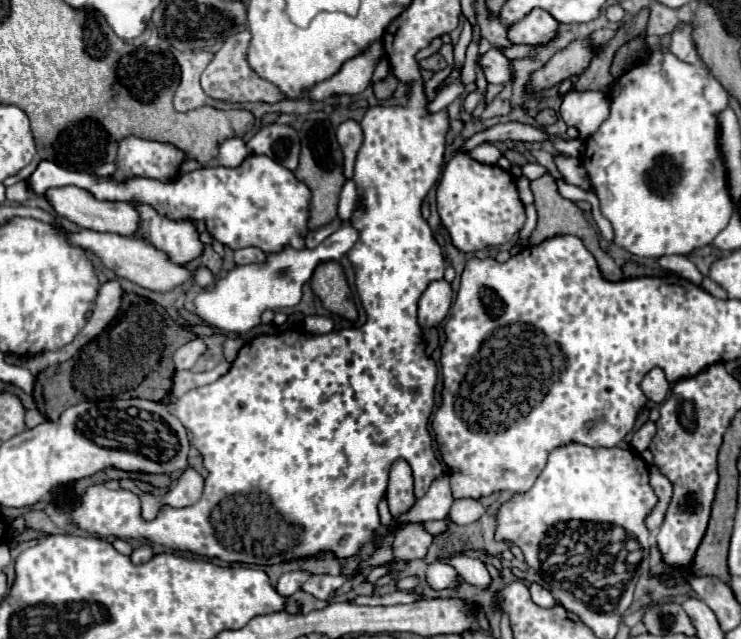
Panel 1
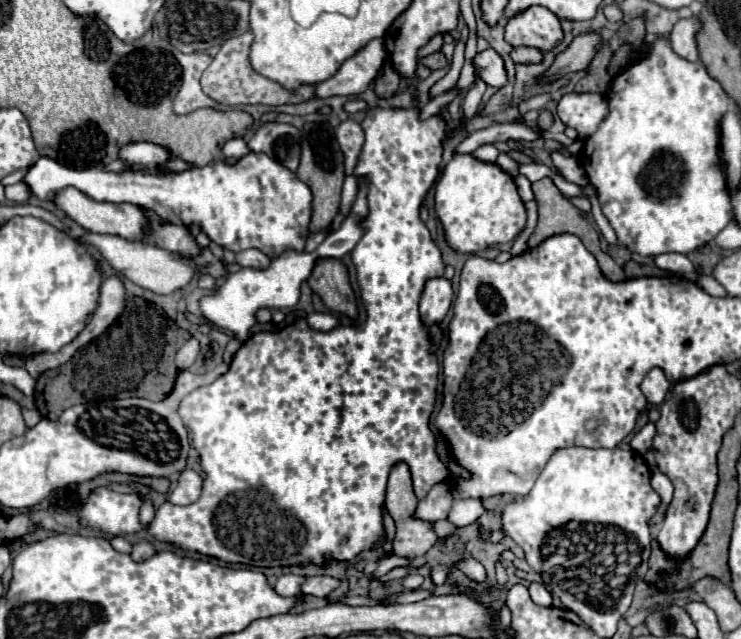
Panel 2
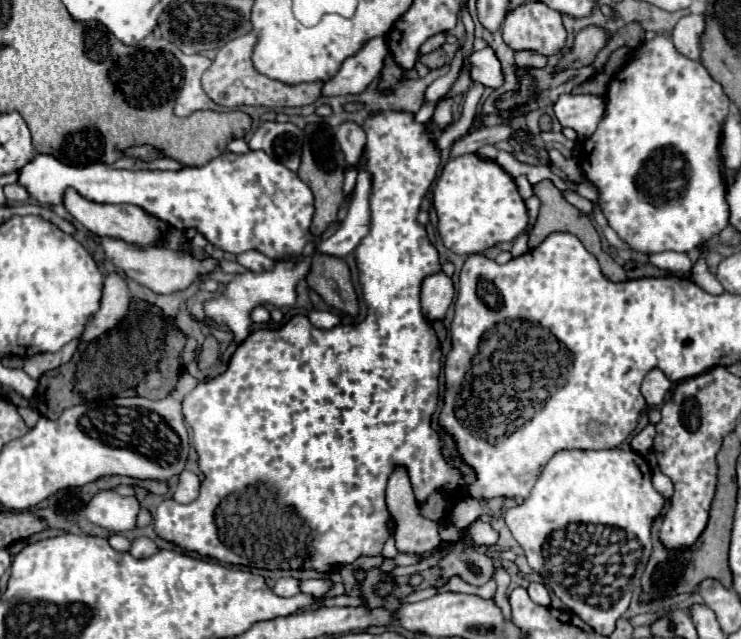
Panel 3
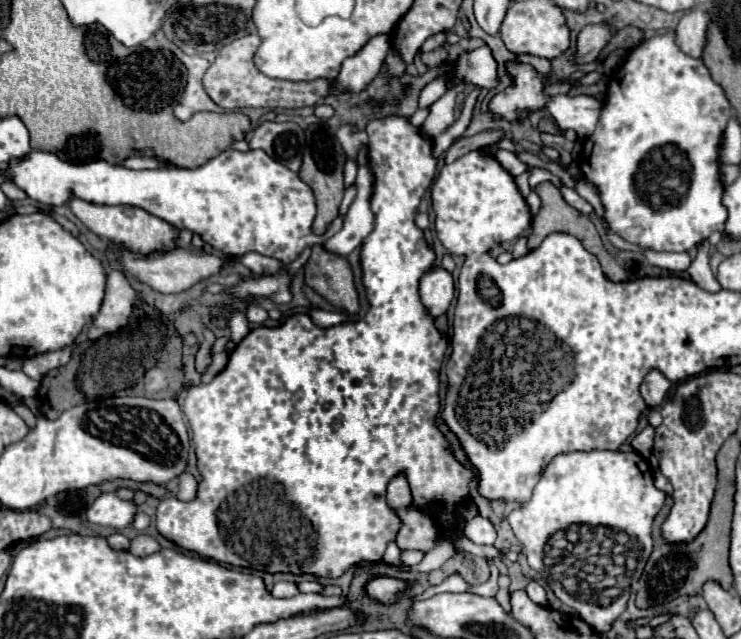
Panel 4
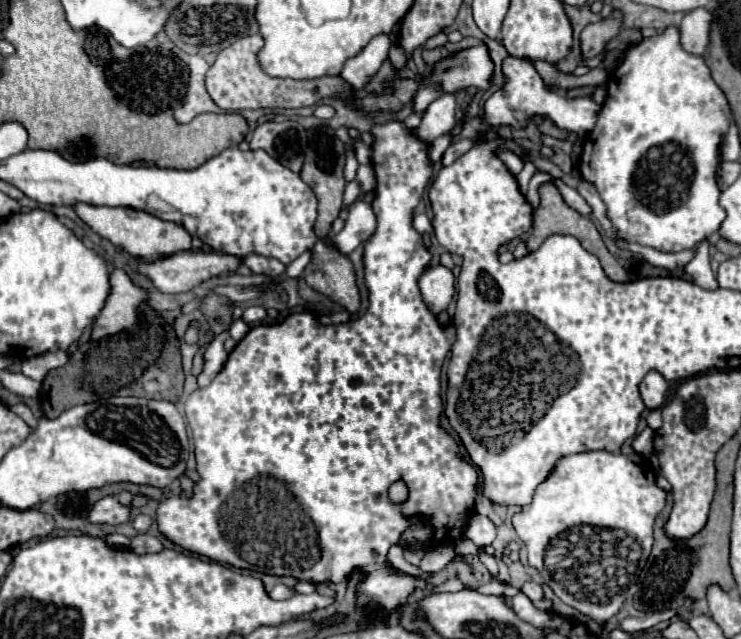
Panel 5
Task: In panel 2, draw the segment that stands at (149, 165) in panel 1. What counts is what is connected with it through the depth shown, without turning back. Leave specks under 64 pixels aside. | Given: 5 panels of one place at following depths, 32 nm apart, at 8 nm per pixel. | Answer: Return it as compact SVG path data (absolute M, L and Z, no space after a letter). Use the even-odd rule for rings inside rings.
M134 142L120 148L120 158L126 158L130 168L146 170L146 172L164 172L158 168L160 162L170 158L170 152L162 146L150 142Z

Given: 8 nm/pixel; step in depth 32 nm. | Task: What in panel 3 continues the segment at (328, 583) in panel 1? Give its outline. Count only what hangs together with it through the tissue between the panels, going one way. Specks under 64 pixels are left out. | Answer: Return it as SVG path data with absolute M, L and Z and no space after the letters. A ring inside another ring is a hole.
M304 580L300 584L300 590L306 594L314 594L314 596L324 596L328 590L328 582L326 580Z

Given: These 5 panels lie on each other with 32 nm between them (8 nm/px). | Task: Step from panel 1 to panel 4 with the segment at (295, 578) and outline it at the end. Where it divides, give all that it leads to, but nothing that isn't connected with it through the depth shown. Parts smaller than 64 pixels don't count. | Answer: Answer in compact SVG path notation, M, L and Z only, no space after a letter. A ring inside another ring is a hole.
M278 582L272 588L272 596L276 596L276 598L292 598L296 594L298 594L298 588L296 588L296 584L290 584L290 582Z

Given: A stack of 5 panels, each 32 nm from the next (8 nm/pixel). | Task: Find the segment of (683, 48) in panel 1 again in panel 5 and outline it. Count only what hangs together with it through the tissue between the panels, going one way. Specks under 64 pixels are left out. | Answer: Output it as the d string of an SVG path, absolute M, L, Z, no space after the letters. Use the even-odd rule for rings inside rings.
M696 8L688 12L680 24L680 42L682 48L690 54L702 56L708 50L712 14L706 8Z

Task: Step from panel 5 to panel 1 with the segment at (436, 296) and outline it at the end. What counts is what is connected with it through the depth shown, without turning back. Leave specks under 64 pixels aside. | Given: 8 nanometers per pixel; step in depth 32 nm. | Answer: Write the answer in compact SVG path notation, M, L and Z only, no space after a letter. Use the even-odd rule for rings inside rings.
M434 280L424 290L420 302L418 302L418 322L422 328L438 326L452 304L452 288L446 280Z

